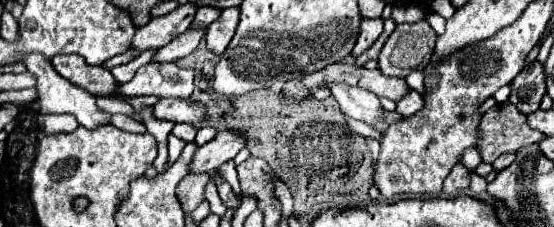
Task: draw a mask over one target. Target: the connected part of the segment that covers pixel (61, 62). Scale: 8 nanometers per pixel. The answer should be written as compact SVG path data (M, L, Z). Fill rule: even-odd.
M74 54L54 55L50 63L58 75L68 79L72 85L88 91L90 95L112 97L112 87L116 87L116 81L108 69L92 67Z

